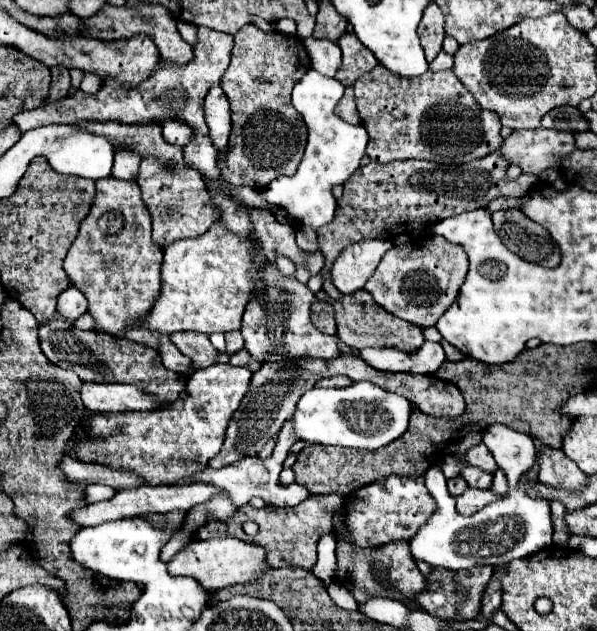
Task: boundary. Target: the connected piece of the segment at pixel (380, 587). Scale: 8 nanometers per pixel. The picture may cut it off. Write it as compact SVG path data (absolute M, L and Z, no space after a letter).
M347 534L345 538L337 538L337 572L333 582L347 588L357 602L365 602L371 596L409 602L417 592L425 588L425 578L409 552L407 540L397 540L375 548L359 548L347 540Z

